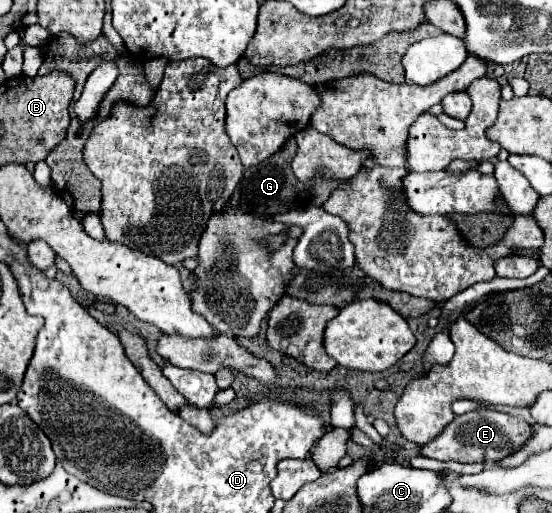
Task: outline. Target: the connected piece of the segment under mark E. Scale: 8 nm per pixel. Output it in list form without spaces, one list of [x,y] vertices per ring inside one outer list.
[[[494,408],[472,410],[456,416],[436,438],[420,446],[420,454],[440,462],[484,462],[484,460],[502,460],[504,456],[516,452],[532,436],[532,426],[520,418]]]

